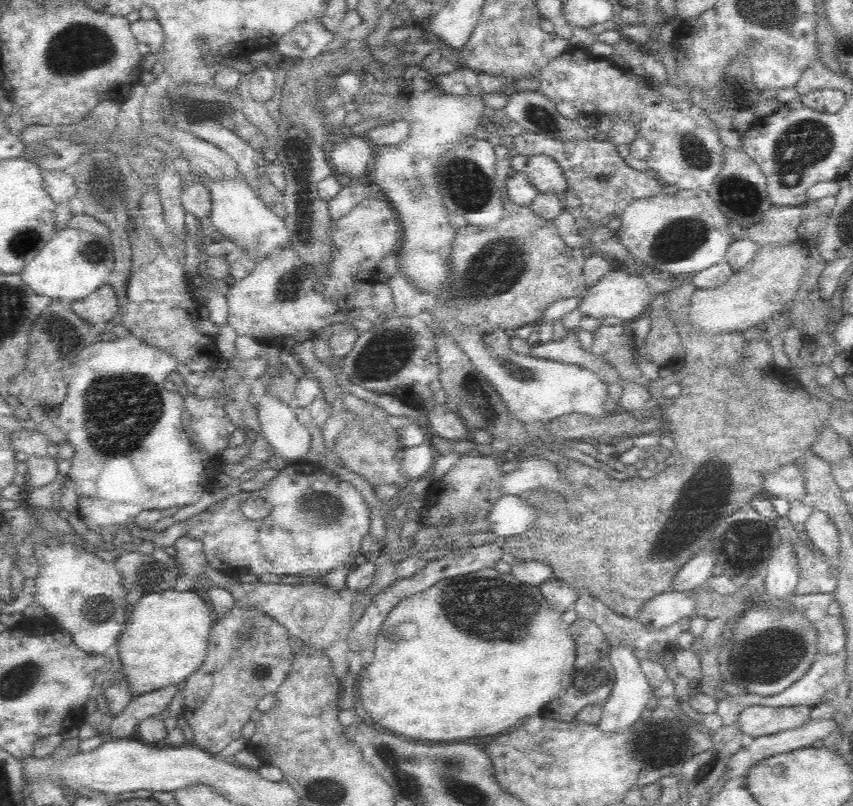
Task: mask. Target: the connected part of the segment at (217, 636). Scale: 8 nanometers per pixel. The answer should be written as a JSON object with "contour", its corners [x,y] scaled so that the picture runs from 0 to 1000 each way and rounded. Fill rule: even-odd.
{"contour":[[[275,749],[260,766],[252,764],[237,826],[227,836],[223,836],[211,851],[211,857],[217,864],[213,888],[227,907],[223,923],[253,937],[285,913],[284,904],[293,895],[305,867],[312,861],[322,860],[340,834],[345,808],[340,804],[339,788],[335,779],[324,772],[321,766],[302,754]]]}

